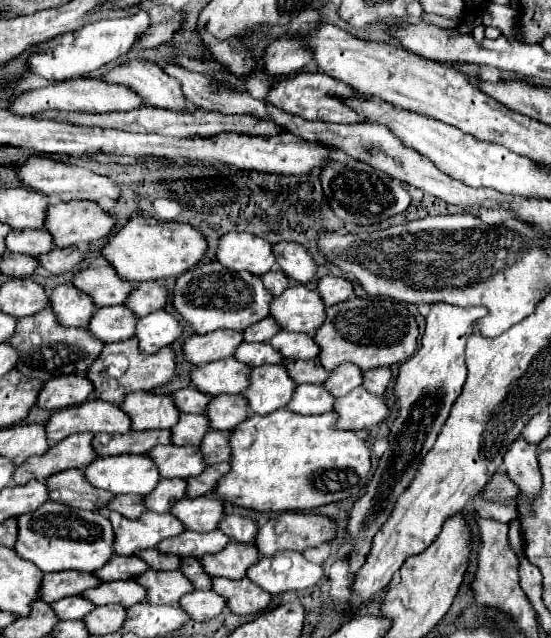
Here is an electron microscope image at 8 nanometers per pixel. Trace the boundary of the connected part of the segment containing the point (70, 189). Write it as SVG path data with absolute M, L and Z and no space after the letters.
M30 159L26 161L26 165L16 167L18 177L22 181L24 187L46 193L48 197L52 197L54 201L72 201L72 199L92 199L98 201L100 197L110 197L110 199L120 199L120 185L110 181L108 177L96 175L90 169L82 169L76 165L66 165L62 161L54 161L54 159Z

